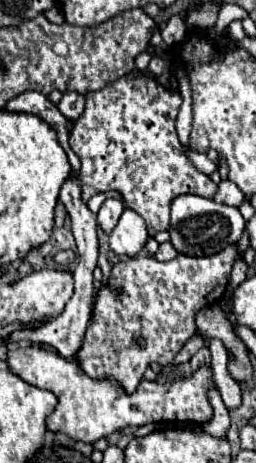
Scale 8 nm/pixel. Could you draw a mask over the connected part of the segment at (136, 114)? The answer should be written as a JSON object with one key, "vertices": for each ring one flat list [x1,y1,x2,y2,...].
{"vertices":[[134,70,102,90,86,94,82,116,74,122,70,148,80,158,82,200,108,190,118,190,126,206,142,216,146,230,154,236,170,228,170,204,180,194,198,194,214,198,218,186,194,168,182,150,174,122,182,98,156,80]]}

